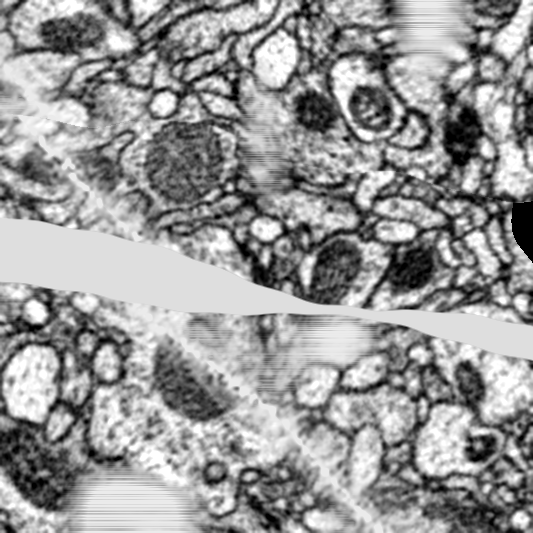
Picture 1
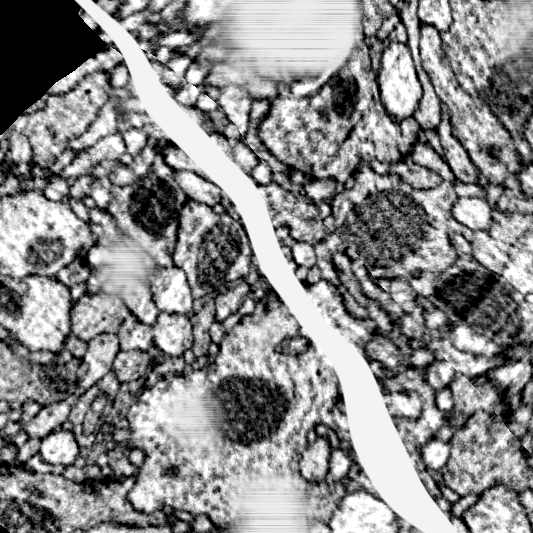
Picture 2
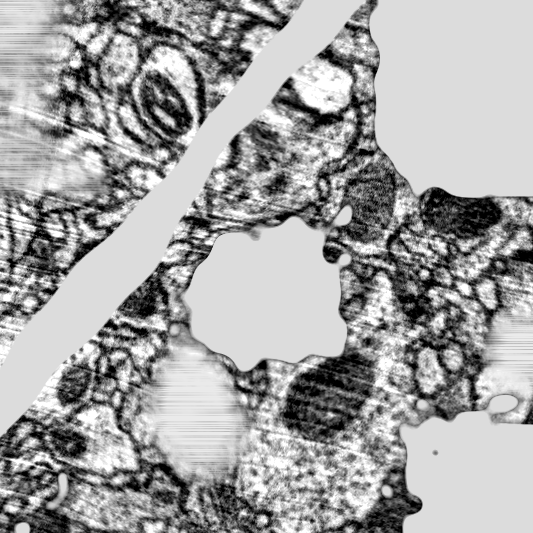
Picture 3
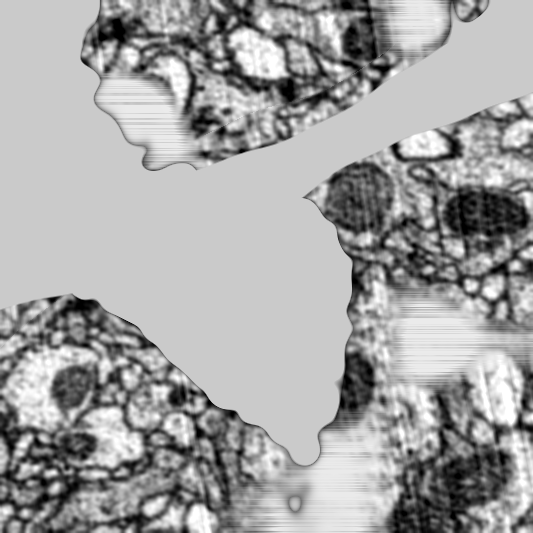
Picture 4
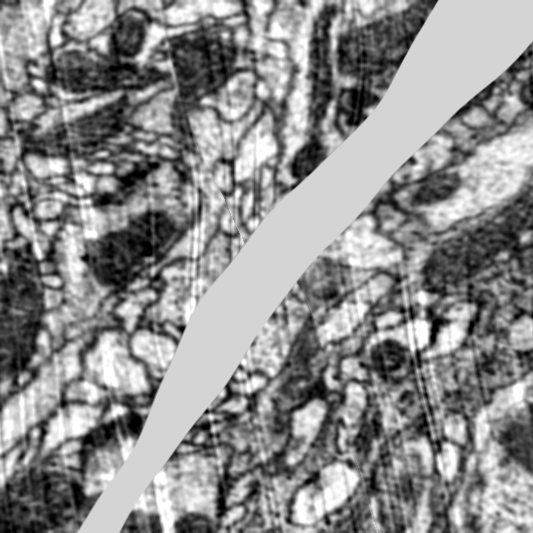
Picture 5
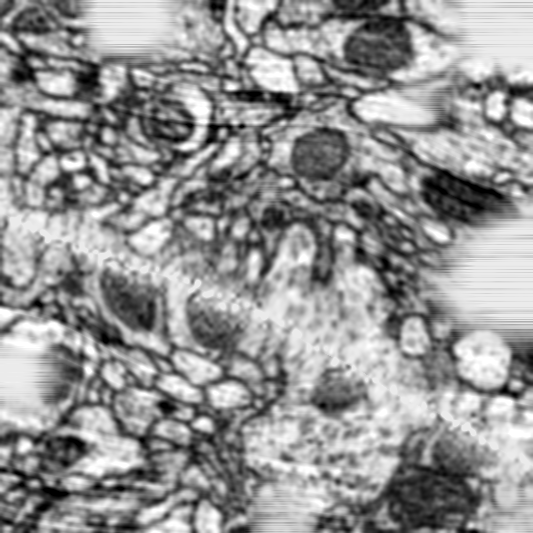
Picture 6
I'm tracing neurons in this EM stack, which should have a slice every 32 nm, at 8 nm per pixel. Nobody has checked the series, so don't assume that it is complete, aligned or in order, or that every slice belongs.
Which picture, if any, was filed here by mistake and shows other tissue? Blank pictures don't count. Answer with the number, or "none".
5

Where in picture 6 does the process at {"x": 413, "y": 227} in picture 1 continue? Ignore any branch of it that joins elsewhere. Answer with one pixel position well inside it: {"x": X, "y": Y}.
{"x": 151, "y": 237}

